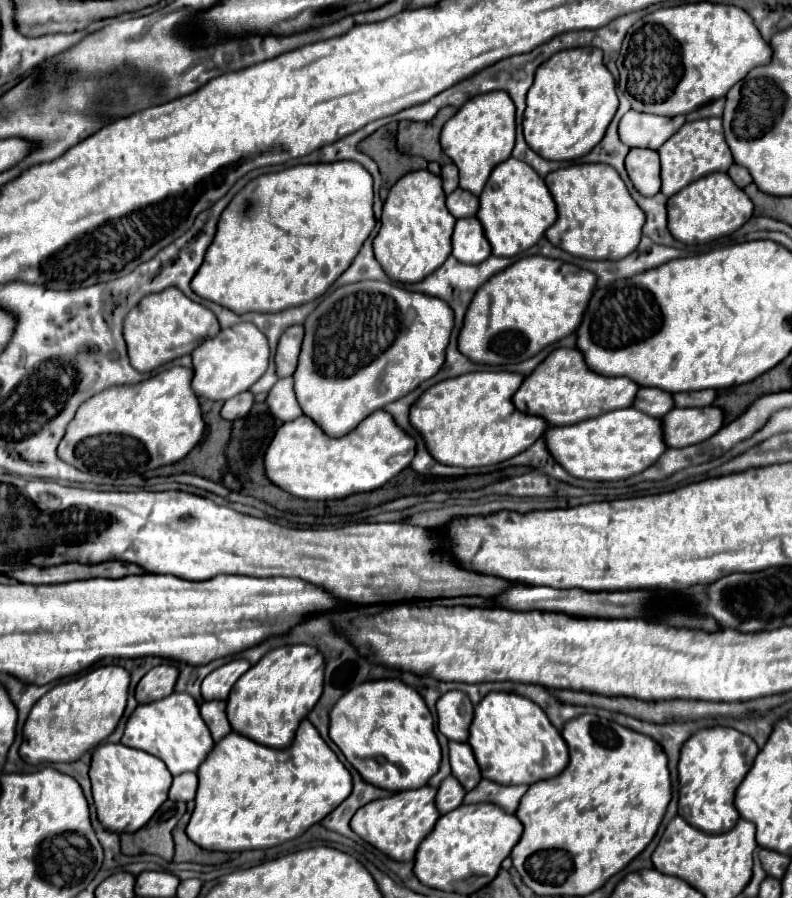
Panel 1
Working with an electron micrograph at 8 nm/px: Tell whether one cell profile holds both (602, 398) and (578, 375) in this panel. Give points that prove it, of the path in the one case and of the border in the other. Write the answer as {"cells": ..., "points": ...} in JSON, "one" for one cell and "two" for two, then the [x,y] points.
{"cells":"one","points":[[596,383]]}

